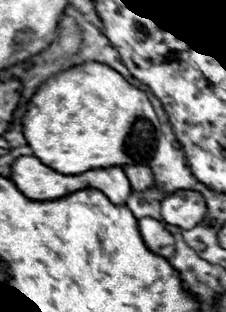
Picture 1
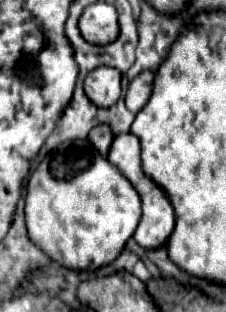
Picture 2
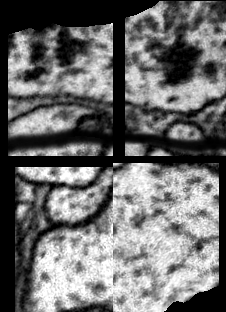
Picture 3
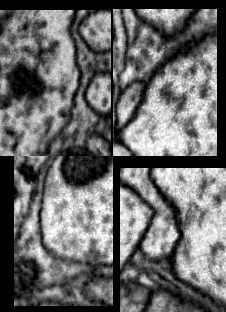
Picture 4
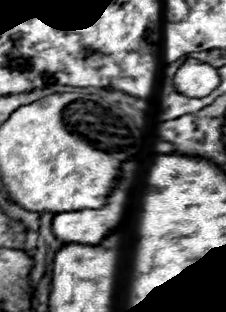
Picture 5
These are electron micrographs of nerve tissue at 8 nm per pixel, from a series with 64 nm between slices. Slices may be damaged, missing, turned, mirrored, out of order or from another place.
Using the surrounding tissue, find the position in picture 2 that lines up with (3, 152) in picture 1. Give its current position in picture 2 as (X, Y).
(148, 258)

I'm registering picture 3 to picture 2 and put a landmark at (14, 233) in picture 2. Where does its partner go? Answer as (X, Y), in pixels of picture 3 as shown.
(18, 108)

